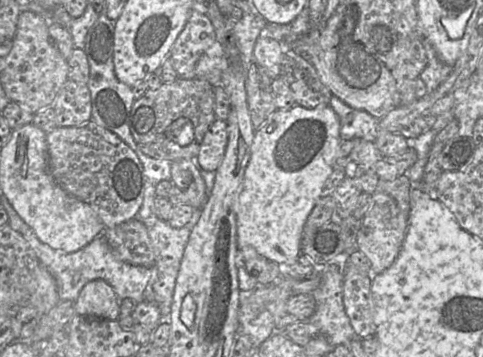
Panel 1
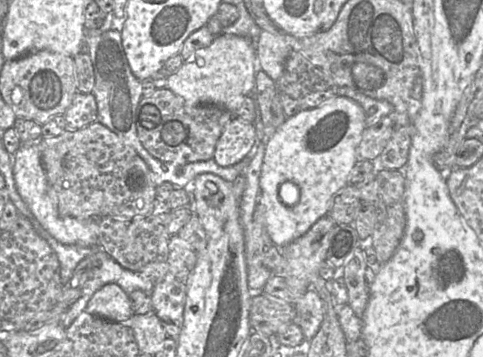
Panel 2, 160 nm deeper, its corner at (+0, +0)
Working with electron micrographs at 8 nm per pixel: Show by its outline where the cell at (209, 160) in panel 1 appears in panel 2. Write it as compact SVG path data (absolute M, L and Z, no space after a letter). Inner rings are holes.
M232 118L216 144L213 160L222 167L233 166L249 154L256 142L254 123Z

